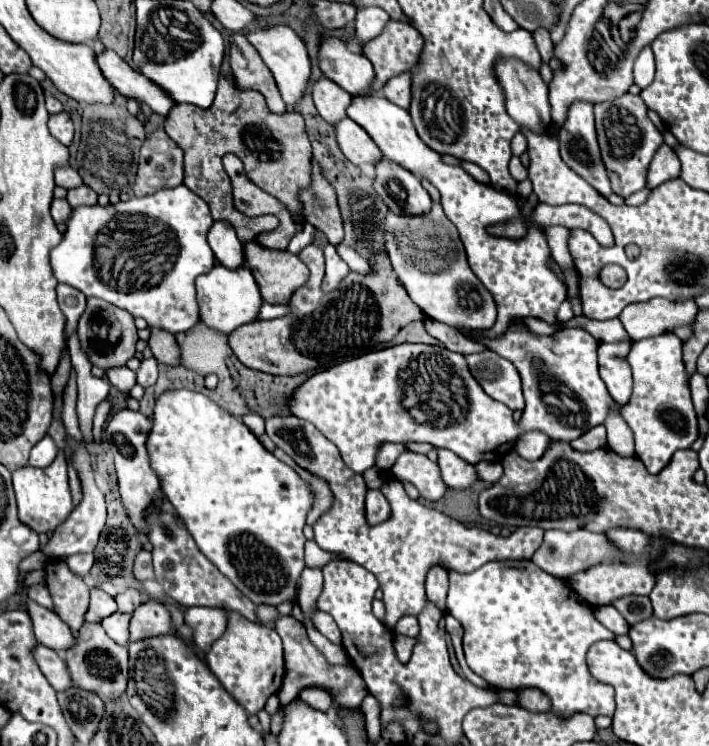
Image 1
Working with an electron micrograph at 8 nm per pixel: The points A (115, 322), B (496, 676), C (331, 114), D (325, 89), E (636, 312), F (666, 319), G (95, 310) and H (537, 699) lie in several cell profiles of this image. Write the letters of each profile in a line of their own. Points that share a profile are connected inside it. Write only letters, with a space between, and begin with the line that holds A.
A G
B
C D
E F
H

